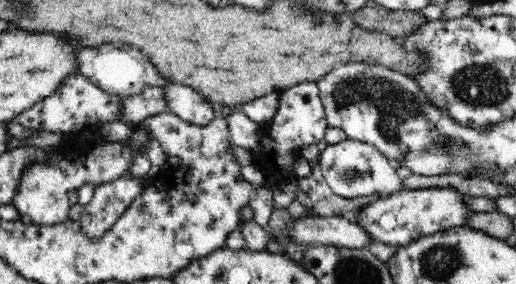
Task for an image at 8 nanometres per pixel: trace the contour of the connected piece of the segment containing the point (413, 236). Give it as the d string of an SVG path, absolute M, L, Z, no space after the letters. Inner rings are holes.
M451 187L401 189L391 195L374 197L369 203L361 206L356 212L355 223L367 232L371 241L381 241L394 246L405 245L429 233L461 226L465 213L470 211L461 199L462 195Z

